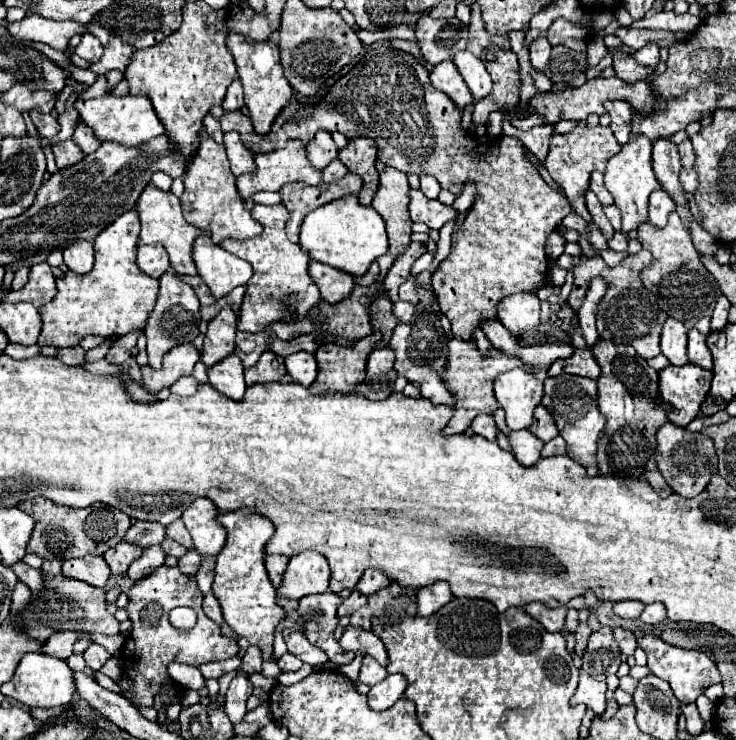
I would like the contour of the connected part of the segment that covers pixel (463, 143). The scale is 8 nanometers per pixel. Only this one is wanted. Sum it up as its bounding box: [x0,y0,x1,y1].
[244,43,572,341]

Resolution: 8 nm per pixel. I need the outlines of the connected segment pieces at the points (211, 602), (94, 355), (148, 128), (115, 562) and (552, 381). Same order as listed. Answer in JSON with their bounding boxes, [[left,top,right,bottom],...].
[[204,593,224,623],[86,339,112,363],[74,95,164,147],[104,541,142,575],[542,375,606,477]]

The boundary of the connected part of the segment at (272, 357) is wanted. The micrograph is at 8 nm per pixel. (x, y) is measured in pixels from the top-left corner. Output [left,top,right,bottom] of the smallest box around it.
[246,351,286,385]

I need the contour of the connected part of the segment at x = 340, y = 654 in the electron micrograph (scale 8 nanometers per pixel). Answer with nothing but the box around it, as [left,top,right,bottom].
[298,593,354,665]

